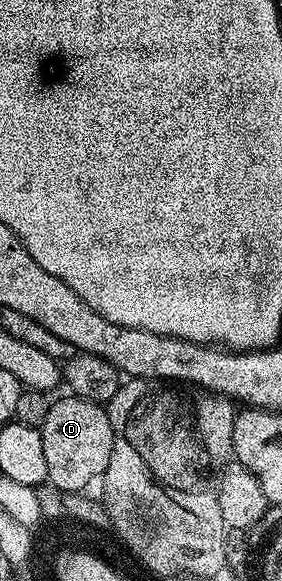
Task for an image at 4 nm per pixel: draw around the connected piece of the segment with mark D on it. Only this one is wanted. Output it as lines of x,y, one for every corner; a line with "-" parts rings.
76,396
61,398
50,405
39,427
43,440
43,456
47,459
47,482
67,493
88,491
93,481
100,479
109,466
113,451
113,429
109,411
100,402

